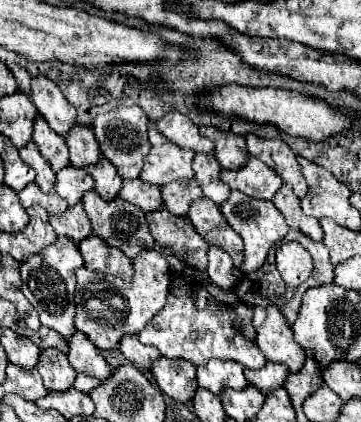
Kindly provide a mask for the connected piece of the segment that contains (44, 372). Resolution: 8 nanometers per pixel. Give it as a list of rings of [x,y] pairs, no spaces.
[[[58,349],[40,351],[40,361],[36,369],[48,391],[66,391],[72,387],[76,377],[76,371],[70,367],[66,355]]]

